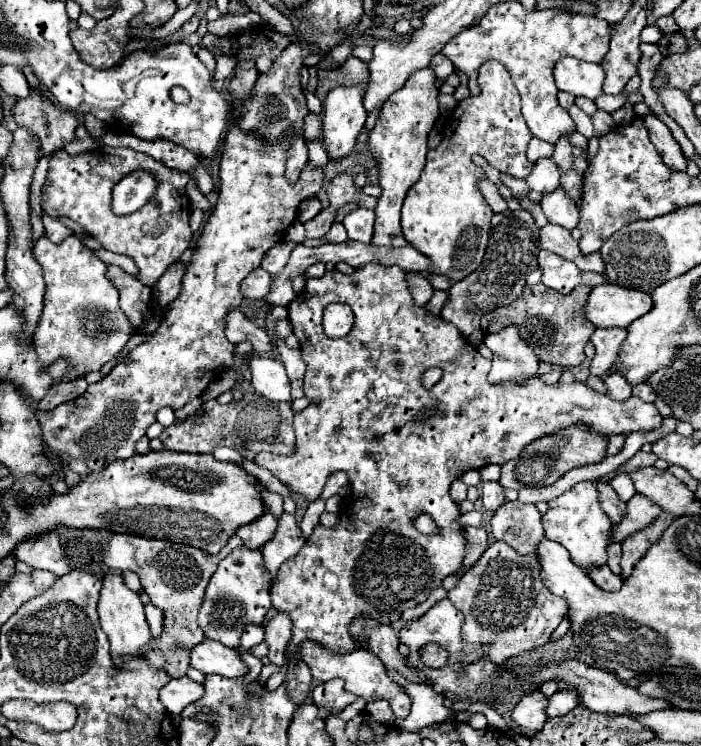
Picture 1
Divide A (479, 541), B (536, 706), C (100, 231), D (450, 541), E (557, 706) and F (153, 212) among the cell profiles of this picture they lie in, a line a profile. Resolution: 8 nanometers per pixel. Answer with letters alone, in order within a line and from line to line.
A
B
C F
D
E

